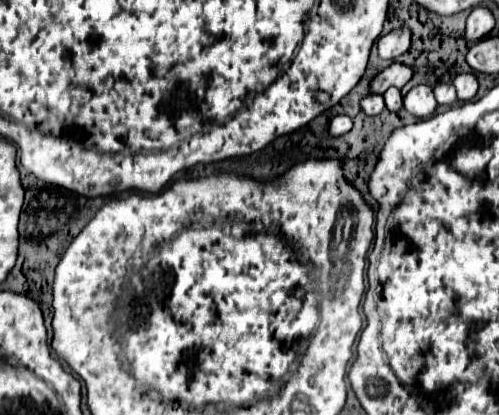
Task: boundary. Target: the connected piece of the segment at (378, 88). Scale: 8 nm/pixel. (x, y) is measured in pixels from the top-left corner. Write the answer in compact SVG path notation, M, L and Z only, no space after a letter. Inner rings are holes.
M391 64L389 68L385 68L383 72L379 72L373 80L371 80L371 92L373 94L385 94L387 88L395 86L395 88L403 88L409 80L411 80L413 72L409 66L405 64Z

